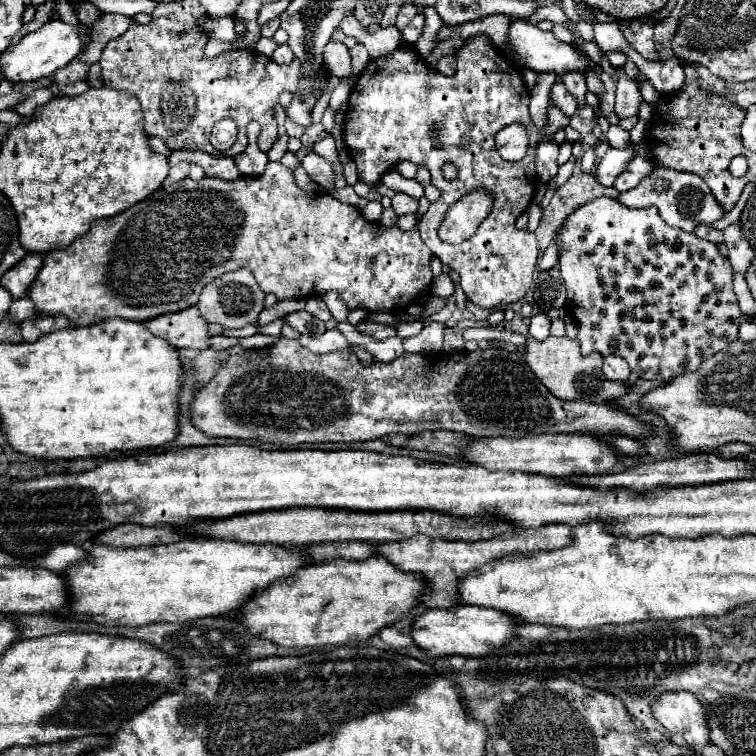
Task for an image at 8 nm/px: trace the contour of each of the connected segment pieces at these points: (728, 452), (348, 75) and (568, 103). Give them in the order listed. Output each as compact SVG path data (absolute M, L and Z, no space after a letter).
M730 442L730 444L724 444L724 446L720 446L720 454L724 456L724 458L734 458L734 456L744 456L744 454L748 454L752 450L752 446L750 444L740 444L740 442Z
M330 40L326 44L326 66L332 70L332 76L342 78L342 80L356 80L352 72L352 56L346 44Z
M554 82L552 90L550 90L550 100L552 100L554 106L558 106L558 108L564 112L564 116L568 116L568 118L574 116L574 112L576 112L576 102L574 102L574 98L568 94L568 90L564 88L562 82Z

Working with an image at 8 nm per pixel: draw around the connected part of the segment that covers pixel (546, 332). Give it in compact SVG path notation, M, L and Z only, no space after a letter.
M536 314L530 320L530 336L534 340L546 340L550 336L550 318L544 314Z

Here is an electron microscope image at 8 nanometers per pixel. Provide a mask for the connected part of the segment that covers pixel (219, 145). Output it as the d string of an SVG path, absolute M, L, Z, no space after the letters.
M220 120L210 136L212 146L216 146L216 150L228 150L234 142L236 142L236 124L232 120Z

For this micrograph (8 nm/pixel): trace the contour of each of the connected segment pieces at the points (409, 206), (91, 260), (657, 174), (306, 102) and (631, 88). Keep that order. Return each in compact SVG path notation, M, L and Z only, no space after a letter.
M396 192L392 198L392 208L396 214L408 214L408 212L416 214L420 208L420 202L416 198L404 194L404 192Z
M270 162L264 170L264 174L260 176L242 176L234 182L226 182L226 180L218 180L218 178L202 178L200 182L192 180L192 178L184 178L168 188L160 188L154 194L150 194L148 198L144 198L142 202L134 204L132 208L128 208L122 214L116 214L112 218L104 218L104 220L96 220L92 222L92 228L88 234L84 234L82 238L78 238L74 244L70 244L64 250L52 250L44 256L44 264L42 270L38 272L36 280L32 282L32 286L28 288L28 298L32 298L36 312L42 316L56 316L62 314L70 320L72 326L88 326L92 322L100 322L104 318L124 318L124 320L134 320L134 322L148 322L152 318L158 318L162 314L170 314L170 312L180 312L188 306L194 306L198 302L198 296L202 292L202 288L212 282L216 276L224 274L224 272L232 272L238 268L248 268L254 278L258 280L260 288L264 294L274 294L278 300L290 300L290 298L308 298L308 296L320 296L326 294L330 290L338 292L340 298L344 300L344 304L354 310L354 308L366 308L370 312L392 312L392 310L404 310L410 304L416 304L422 296L428 296L430 292L430 284L432 284L432 270L430 270L430 256L432 252L426 248L426 244L420 238L420 232L416 228L412 230L402 230L400 226L390 226L384 228L382 224L374 224L368 222L362 212L356 206L350 204L342 204L338 200L334 200L328 194L322 194L318 190L314 192L304 192L298 188L292 170L284 168L280 162Z
M656 166L652 170L652 174L648 178L644 178L644 182L640 182L640 186L636 186L628 192L622 192L618 200L630 208L656 206L660 210L660 216L664 218L664 222L668 222L670 226L682 228L686 232L694 232L694 228L698 224L710 226L724 216L724 208L718 204L712 190L708 188L708 184L698 174L676 172L676 170L666 168L666 166Z
M302 96L302 98L294 98L290 108L288 108L288 118L302 124L302 126L310 126L312 124L312 118L310 118L310 112L312 112L312 106L314 106L314 98L308 98L308 96Z
M622 74L618 78L618 88L616 88L616 108L614 108L616 116L618 118L636 116L640 104L642 104L642 94L640 94L636 82L632 82L632 78Z

